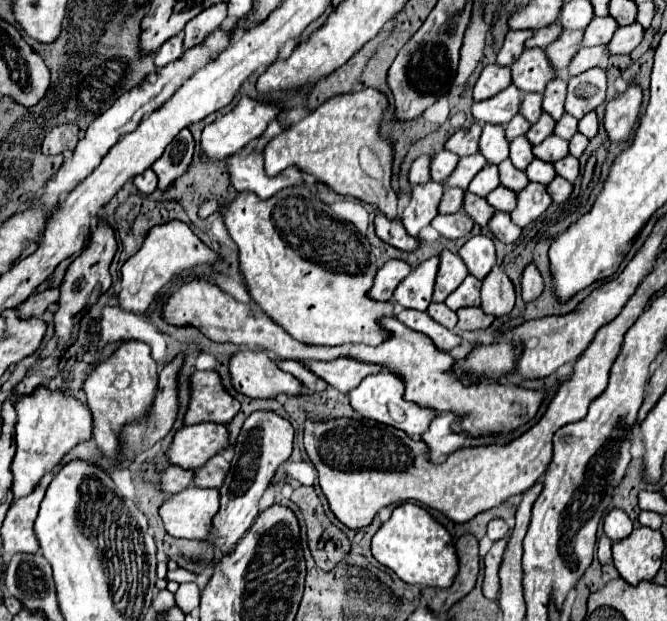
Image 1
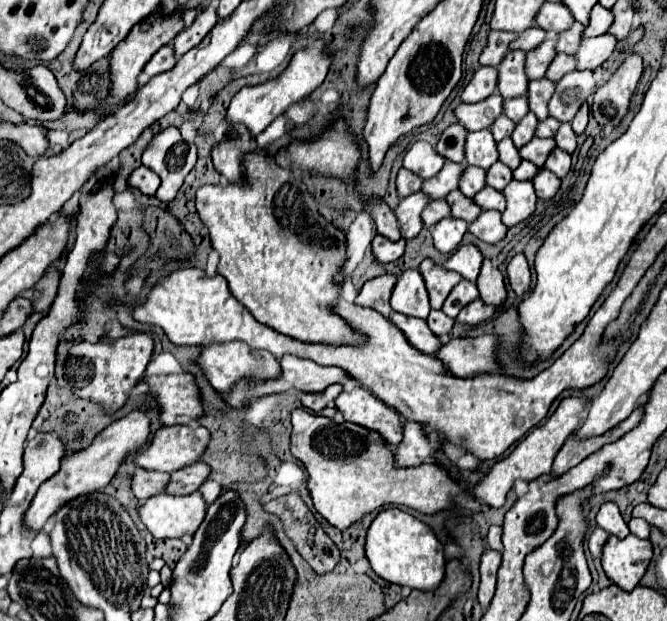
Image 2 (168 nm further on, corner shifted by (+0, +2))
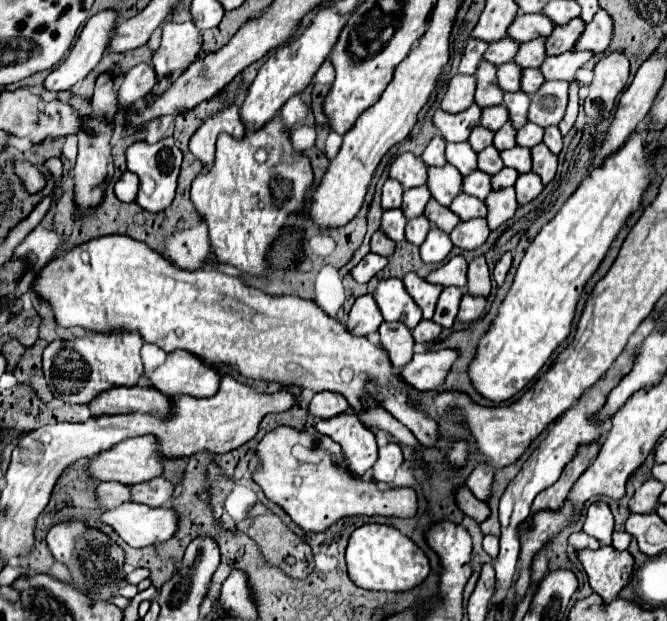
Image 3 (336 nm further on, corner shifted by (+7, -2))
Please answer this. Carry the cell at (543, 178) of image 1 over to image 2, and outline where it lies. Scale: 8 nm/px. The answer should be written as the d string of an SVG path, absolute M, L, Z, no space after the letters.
M523 160L519 164L517 170L513 170L513 178L515 180L533 180L535 178L535 172L539 172L541 168L535 168L535 164L531 164L529 160Z

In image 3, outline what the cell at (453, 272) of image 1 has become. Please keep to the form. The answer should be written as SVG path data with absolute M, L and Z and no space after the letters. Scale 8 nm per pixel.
M408 274L402 278L404 282L404 288L406 292L414 298L414 302L420 306L422 310L422 318L424 320L430 320L432 314L434 314L434 308L436 308L436 300L442 292L442 286L436 286L436 284L430 284L426 280L422 280L420 276L416 274Z

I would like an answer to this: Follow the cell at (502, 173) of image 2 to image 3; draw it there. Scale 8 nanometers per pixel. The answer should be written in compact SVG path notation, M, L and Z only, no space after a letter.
M476 170L476 172L462 178L462 192L464 194L470 194L478 200L484 200L490 194L490 190L492 190L490 188L490 176L480 172L480 170Z

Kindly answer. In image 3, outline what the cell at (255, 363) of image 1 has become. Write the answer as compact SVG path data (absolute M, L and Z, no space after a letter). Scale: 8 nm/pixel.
M176 350L166 356L166 362L154 370L146 370L144 378L152 388L166 396L188 394L208 398L220 384L220 374L186 350Z

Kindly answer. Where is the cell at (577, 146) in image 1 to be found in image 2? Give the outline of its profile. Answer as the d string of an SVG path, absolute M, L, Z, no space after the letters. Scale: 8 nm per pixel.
M567 122L567 124L561 124L559 132L555 134L555 142L557 142L557 146L559 146L561 150L565 150L565 152L569 152L569 154L575 152L575 148L577 148L577 134L573 132L573 128L571 128L569 122Z

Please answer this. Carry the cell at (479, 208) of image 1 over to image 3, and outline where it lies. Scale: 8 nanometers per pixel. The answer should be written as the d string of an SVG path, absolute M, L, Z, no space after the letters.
M428 200L426 210L424 210L424 216L426 216L434 226L438 226L440 230L444 230L444 232L448 232L448 234L450 234L450 232L454 230L454 226L460 222L450 208L440 206L436 200Z

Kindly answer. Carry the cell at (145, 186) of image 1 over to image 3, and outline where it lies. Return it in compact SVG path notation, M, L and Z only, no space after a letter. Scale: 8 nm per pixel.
M122 172L120 180L114 184L114 194L120 202L134 202L138 194L138 176L132 172Z

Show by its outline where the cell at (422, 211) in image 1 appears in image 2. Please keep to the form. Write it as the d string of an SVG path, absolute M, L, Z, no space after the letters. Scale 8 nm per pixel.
M421 190L399 202L399 206L395 208L395 216L399 220L403 238L415 238L421 232L421 228L423 228L421 212L427 204L429 204L429 200L427 200L427 196L423 196Z

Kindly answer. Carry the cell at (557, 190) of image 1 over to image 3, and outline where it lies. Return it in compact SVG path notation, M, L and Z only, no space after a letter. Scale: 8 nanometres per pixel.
M528 172L528 174L520 174L518 176L514 188L516 188L516 202L518 204L526 204L526 202L534 200L542 192L544 186L542 186L540 178L534 172Z

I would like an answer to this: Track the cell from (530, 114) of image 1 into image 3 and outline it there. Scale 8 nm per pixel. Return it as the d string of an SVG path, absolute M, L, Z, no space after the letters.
M492 106L492 108L484 108L482 116L480 116L480 126L496 132L498 128L502 128L508 122L508 110L504 106Z

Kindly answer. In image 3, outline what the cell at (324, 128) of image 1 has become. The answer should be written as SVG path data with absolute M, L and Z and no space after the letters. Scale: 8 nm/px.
M378 230L378 232L372 236L372 252L388 258L388 256L392 256L392 252L394 252L394 242L388 240L388 236L384 236L384 232Z

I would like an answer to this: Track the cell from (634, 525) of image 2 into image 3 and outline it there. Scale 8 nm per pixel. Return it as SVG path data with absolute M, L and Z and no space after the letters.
M614 532L614 534L612 534L612 546L614 546L616 550L620 550L620 552L628 548L630 540L632 540L632 536L630 536L628 532Z

